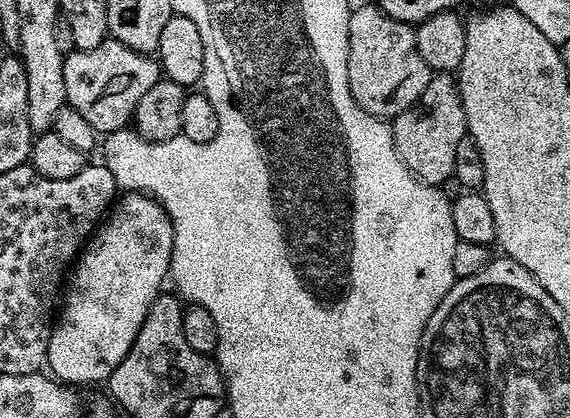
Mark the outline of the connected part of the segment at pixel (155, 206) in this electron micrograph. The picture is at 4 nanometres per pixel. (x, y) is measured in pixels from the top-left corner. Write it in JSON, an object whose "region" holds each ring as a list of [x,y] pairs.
{"region":[[[125,192],[114,201],[110,211],[105,215],[103,221],[98,225],[95,233],[90,241],[86,242],[79,257],[76,259],[75,265],[72,267],[71,273],[67,278],[67,285],[63,290],[63,309],[56,315],[53,323],[53,331],[51,332],[51,340],[47,348],[47,370],[56,381],[62,384],[68,384],[70,387],[85,386],[88,382],[104,383],[111,376],[111,372],[115,372],[115,368],[119,368],[119,364],[127,356],[127,352],[131,348],[131,344],[135,344],[135,336],[139,336],[139,328],[143,328],[143,320],[147,316],[147,312],[151,308],[151,304],[157,299],[158,294],[162,293],[161,286],[170,277],[169,265],[171,264],[171,256],[173,255],[173,225],[167,216],[167,212],[161,207],[160,202],[144,192]]]}

